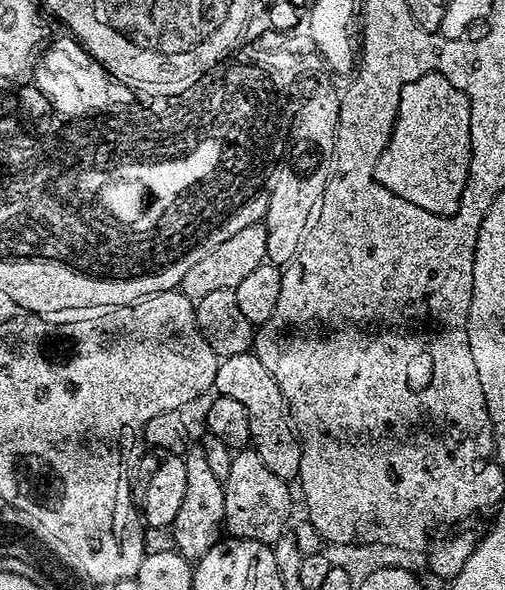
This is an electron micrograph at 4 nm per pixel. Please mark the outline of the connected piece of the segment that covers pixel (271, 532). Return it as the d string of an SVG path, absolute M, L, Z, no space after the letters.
M255 450L237 451L230 462L230 474L222 483L224 485L224 528L229 537L253 540L271 546L276 543L279 536L285 535L289 527L288 519L292 516L292 492L288 489L291 488L289 481L278 478L278 474L273 474L270 466L262 462L262 458Z

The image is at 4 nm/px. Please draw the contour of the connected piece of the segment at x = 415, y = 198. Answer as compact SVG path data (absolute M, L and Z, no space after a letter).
M427 72L402 86L392 137L372 176L390 194L406 198L430 214L452 216L464 196L473 158L468 96L442 73Z

